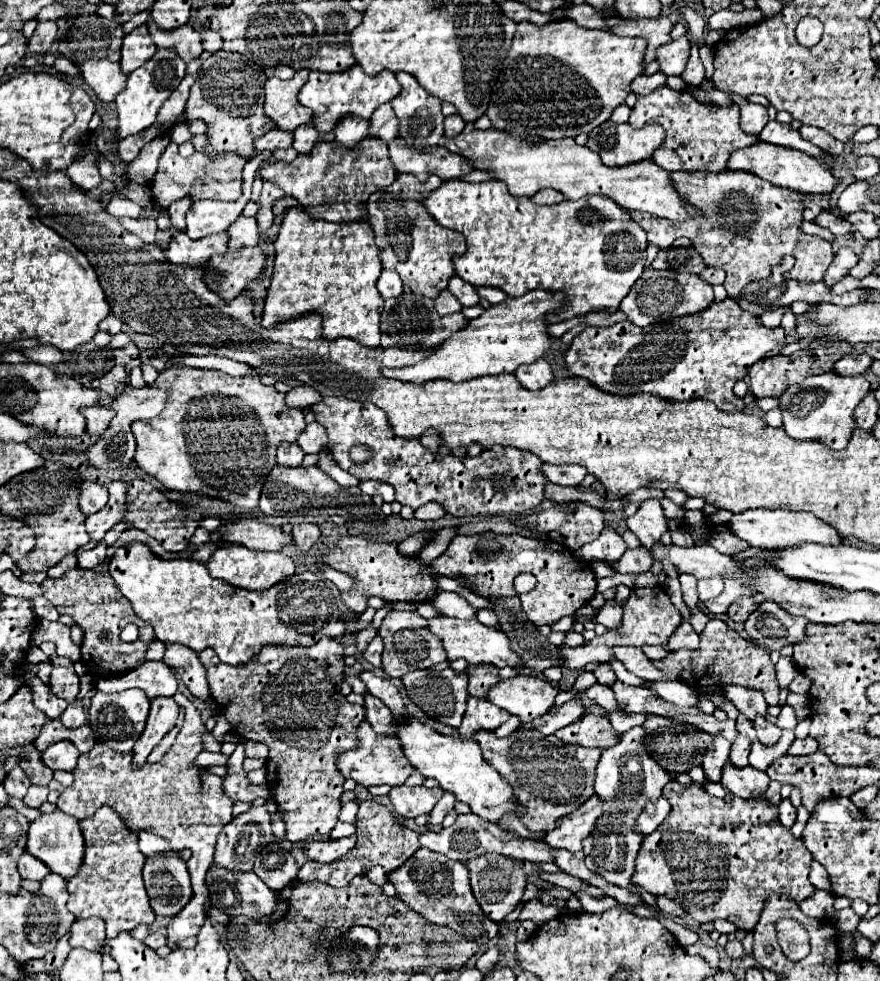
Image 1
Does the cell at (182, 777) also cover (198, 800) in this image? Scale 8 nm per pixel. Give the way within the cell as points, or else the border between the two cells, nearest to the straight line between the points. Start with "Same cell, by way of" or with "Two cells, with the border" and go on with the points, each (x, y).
Same cell, by way of (189, 800)

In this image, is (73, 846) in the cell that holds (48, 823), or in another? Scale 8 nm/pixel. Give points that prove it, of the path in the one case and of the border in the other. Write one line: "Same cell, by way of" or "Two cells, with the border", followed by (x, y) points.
Same cell, by way of (61, 829)

